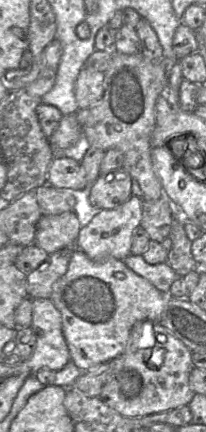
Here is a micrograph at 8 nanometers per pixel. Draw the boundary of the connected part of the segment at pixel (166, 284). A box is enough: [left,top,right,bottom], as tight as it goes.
[123,254,179,294]

